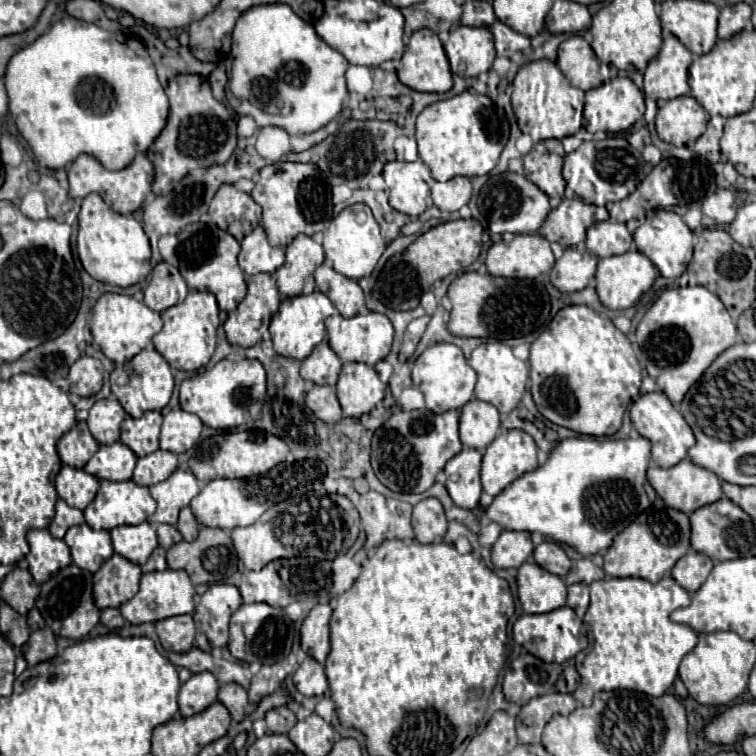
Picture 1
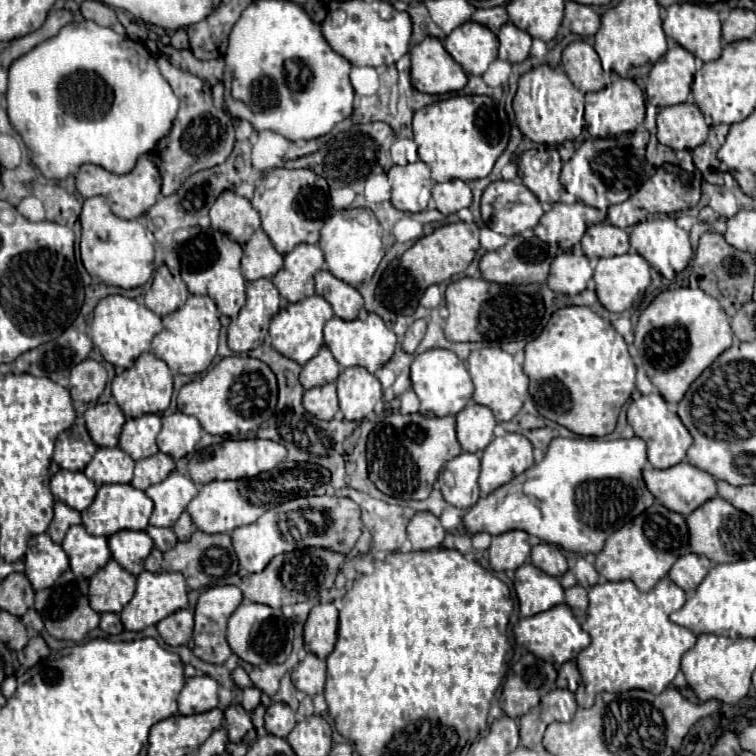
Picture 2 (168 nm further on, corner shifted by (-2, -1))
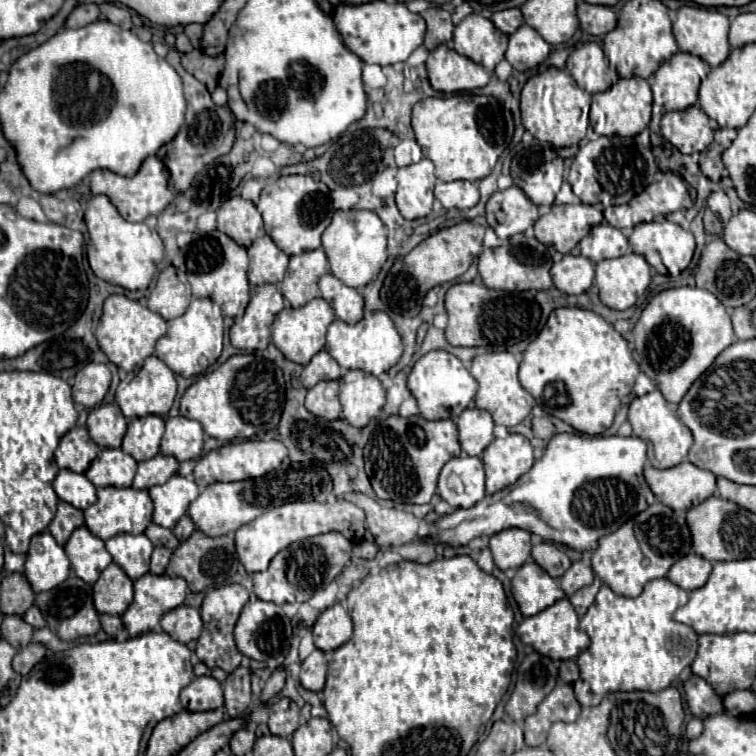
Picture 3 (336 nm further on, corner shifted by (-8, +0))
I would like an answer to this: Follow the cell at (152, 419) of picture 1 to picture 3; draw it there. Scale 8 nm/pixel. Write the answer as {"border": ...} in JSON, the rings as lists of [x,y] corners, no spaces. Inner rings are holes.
{"border":[[[145,415],[133,419],[123,437],[123,451],[135,461],[151,459],[159,453],[159,443],[165,431],[165,421],[159,415]]]}

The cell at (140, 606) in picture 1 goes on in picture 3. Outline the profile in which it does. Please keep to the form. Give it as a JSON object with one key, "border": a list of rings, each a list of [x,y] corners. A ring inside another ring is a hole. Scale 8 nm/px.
{"border":[[[145,573],[133,585],[135,599],[129,609],[121,615],[125,629],[131,637],[153,631],[159,619],[179,607],[187,595],[187,583],[181,577],[167,577],[167,575],[151,575]]]}

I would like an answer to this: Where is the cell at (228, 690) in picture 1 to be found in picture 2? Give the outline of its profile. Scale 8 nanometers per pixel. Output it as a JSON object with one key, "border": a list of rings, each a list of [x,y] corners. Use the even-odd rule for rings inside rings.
{"border":[[[229,704],[225,708],[225,722],[229,732],[229,742],[241,742],[241,738],[251,728],[251,718],[241,704]]]}

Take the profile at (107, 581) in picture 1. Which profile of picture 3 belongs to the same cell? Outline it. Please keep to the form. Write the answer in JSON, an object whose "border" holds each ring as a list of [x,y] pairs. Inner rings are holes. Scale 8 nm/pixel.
{"border":[[[111,563],[93,585],[93,605],[99,613],[123,615],[133,601],[133,581],[125,571]]]}

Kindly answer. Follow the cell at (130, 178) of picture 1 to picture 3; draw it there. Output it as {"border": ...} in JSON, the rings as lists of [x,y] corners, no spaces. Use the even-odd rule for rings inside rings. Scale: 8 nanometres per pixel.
{"border":[[[147,157],[133,177],[123,177],[107,169],[97,169],[91,173],[91,193],[103,193],[111,199],[111,203],[117,207],[123,219],[127,221],[145,221],[151,215],[159,215],[163,209],[167,209],[173,203],[173,191],[169,189],[169,175],[167,167],[159,157]]]}

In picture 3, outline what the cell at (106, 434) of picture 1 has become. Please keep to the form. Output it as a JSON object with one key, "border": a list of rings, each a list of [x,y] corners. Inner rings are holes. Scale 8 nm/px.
{"border":[[[117,403],[111,405],[99,405],[91,409],[87,419],[87,429],[91,439],[101,447],[121,447],[127,421],[119,409]]]}

